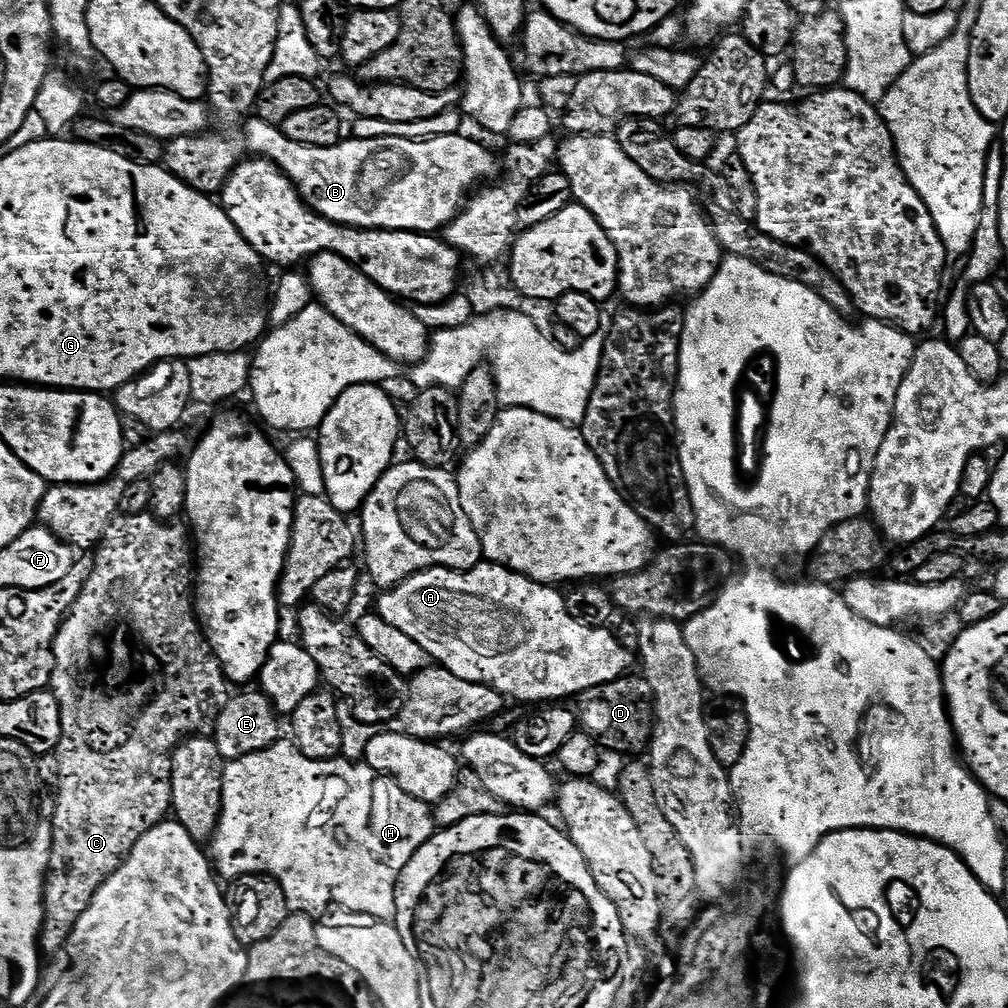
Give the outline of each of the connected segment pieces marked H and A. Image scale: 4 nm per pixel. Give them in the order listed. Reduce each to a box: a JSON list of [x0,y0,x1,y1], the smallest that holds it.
[[210,738,438,922],[374,562,634,706]]

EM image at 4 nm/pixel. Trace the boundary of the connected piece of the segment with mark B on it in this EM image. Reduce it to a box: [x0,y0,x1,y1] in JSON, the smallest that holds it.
[244,118,496,233]

